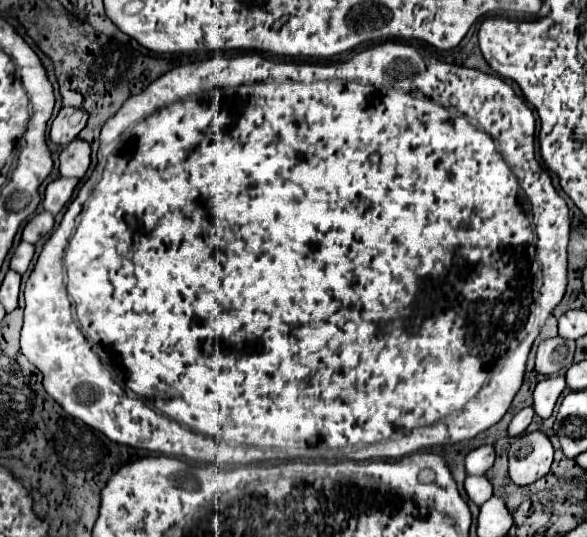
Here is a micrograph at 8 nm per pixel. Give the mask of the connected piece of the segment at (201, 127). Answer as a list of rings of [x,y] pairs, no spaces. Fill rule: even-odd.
[[[385,42],[385,44],[379,44],[379,46],[373,46],[373,48],[367,48],[367,50],[363,50],[363,51],[359,51],[359,52],[354,52],[354,53],[352,53],[352,52],[350,52],[350,53],[351,53],[351,54],[350,54],[350,55],[352,55],[352,54],[353,54],[353,55],[355,55],[355,56],[353,56],[353,58],[349,58],[349,60],[345,60],[345,62],[339,62],[339,61],[336,61],[336,62],[331,62],[331,63],[328,63],[328,64],[325,64],[325,65],[323,65],[323,64],[319,64],[319,63],[317,63],[317,64],[316,64],[316,63],[309,63],[309,64],[308,64],[308,63],[304,63],[304,62],[301,62],[301,63],[299,63],[299,62],[283,62],[283,61],[282,61],[282,62],[278,62],[278,63],[277,63],[277,62],[271,62],[271,60],[267,60],[267,58],[261,58],[261,56],[259,56],[259,54],[254,54],[254,53],[246,53],[246,54],[243,54],[243,56],[237,56],[237,57],[227,57],[227,56],[225,56],[225,55],[222,55],[222,52],[215,52],[215,55],[214,55],[214,54],[213,54],[213,55],[212,55],[212,56],[211,56],[211,57],[210,57],[210,58],[208,58],[208,59],[205,59],[205,60],[203,60],[203,61],[199,61],[199,62],[191,62],[191,63],[188,63],[188,64],[184,64],[184,65],[180,65],[180,66],[177,66],[177,67],[176,67],[176,68],[173,68],[173,69],[172,69],[172,70],[169,70],[169,72],[167,72],[167,74],[163,74],[163,76],[161,76],[161,78],[157,78],[157,80],[155,80],[155,82],[151,82],[151,84],[149,84],[149,86],[147,86],[147,88],[145,88],[145,90],[143,90],[143,92],[141,92],[141,94],[137,94],[137,96],[129,96],[129,98],[127,98],[127,100],[125,100],[125,104],[123,104],[123,106],[121,106],[121,108],[119,108],[119,110],[117,110],[117,112],[115,112],[115,114],[113,114],[113,116],[111,116],[111,118],[109,118],[109,120],[107,120],[107,122],[105,122],[105,124],[103,124],[103,128],[101,128],[101,131],[100,131],[100,137],[99,137],[99,139],[100,139],[100,146],[99,146],[99,150],[98,150],[98,153],[97,153],[97,158],[98,158],[98,163],[97,163],[97,165],[96,165],[96,167],[95,167],[95,169],[94,169],[94,171],[93,171],[93,173],[92,173],[92,175],[91,175],[91,176],[90,176],[90,177],[89,177],[89,179],[88,179],[88,180],[87,180],[87,181],[86,181],[86,182],[84,182],[84,184],[83,184],[83,186],[82,186],[82,187],[81,187],[81,189],[80,189],[80,191],[79,191],[79,193],[78,193],[78,195],[77,195],[77,197],[76,197],[76,198],[75,198],[75,199],[74,199],[74,200],[73,200],[73,201],[72,201],[72,202],[71,202],[71,203],[70,203],[70,205],[69,205],[69,206],[68,206],[68,207],[67,207],[67,210],[66,210],[66,212],[65,212],[65,214],[64,214],[64,216],[63,216],[63,219],[62,219],[62,221],[61,221],[61,223],[60,223],[60,225],[59,225],[59,227],[58,227],[58,228],[57,228],[57,229],[56,229],[56,230],[54,230],[54,231],[53,231],[53,234],[51,234],[51,238],[49,238],[49,240],[47,240],[47,242],[45,242],[45,246],[43,246],[43,252],[41,252],[41,254],[39,254],[39,260],[37,260],[37,264],[35,264],[35,268],[33,268],[33,272],[31,272],[31,276],[29,276],[29,280],[27,280],[27,286],[25,286],[25,302],[27,302],[27,306],[25,306],[25,324],[23,324],[23,330],[21,330],[21,354],[23,354],[23,356],[25,356],[25,358],[27,358],[27,360],[29,360],[29,362],[31,362],[31,364],[33,364],[33,366],[35,366],[35,368],[39,368],[39,370],[41,370],[41,374],[43,374],[43,388],[45,388],[45,390],[47,390],[47,394],[49,394],[49,396],[51,396],[51,398],[53,398],[53,400],[57,400],[57,402],[59,402],[59,404],[61,404],[61,406],[63,406],[63,410],[65,410],[65,412],[67,412],[67,414],[71,414],[71,416],[75,416],[75,418],[79,418],[79,420],[83,420],[83,422],[87,422],[87,426],[91,426],[91,428],[97,428],[97,430],[99,430],[99,432],[103,432],[103,434],[105,434],[105,436],[107,436],[107,438],[111,438],[111,440],[113,440],[113,442],[119,442],[119,444],[127,444],[127,446],[133,446],[133,448],[141,448],[141,450],[149,450],[149,452],[159,452],[159,454],[165,454],[165,456],[183,456],[183,458],[191,458],[191,460],[197,460],[197,462],[203,462],[203,464],[217,464],[217,466],[231,466],[231,464],[253,464],[253,462],[267,462],[267,460],[285,460],[285,458],[295,458],[295,456],[301,456],[301,454],[299,454],[299,452],[307,452],[307,454],[305,454],[305,456],[309,456],[309,458],[317,458],[317,456],[321,456],[321,458],[341,458],[341,460],[345,460],[345,458],[347,458],[347,460],[373,460],[373,458],[401,458],[401,456],[405,456],[405,454],[411,454],[411,452],[417,452],[417,450],[425,450],[425,448],[429,448],[429,446],[435,446],[435,444],[455,444],[455,442],[463,442],[463,440],[471,440],[471,438],[475,438],[475,436],[477,436],[477,434],[479,434],[479,432],[483,432],[483,430],[487,430],[487,428],[491,428],[491,426],[493,426],[493,424],[497,424],[497,422],[499,422],[499,420],[501,420],[501,418],[503,418],[503,416],[505,416],[505,412],[507,412],[507,410],[509,410],[509,406],[511,406],[511,402],[513,402],[513,398],[514,398],[514,396],[515,396],[515,395],[516,395],[516,394],[517,394],[517,392],[518,392],[518,391],[519,391],[519,389],[520,389],[520,387],[521,387],[521,385],[522,385],[522,384],[523,384],[523,380],[524,380],[524,376],[525,376],[525,368],[527,368],[527,359],[528,359],[528,356],[529,356],[529,350],[531,350],[531,346],[532,346],[532,344],[533,344],[533,342],[534,342],[534,340],[535,340],[535,339],[536,339],[536,337],[537,337],[537,336],[538,336],[538,335],[539,335],[539,333],[540,333],[540,330],[541,330],[541,329],[542,329],[542,327],[543,327],[543,325],[544,325],[544,324],[545,324],[545,322],[546,322],[546,320],[547,320],[547,318],[548,318],[548,317],[549,317],[549,315],[550,315],[550,314],[551,314],[551,310],[553,310],[553,308],[555,308],[555,306],[557,306],[557,304],[559,304],[559,302],[561,302],[561,298],[563,298],[563,294],[565,294],[565,290],[567,290],[567,242],[569,242],[569,208],[567,208],[567,204],[565,204],[565,200],[561,200],[561,196],[559,196],[559,194],[557,194],[557,192],[555,192],[555,188],[553,188],[553,184],[551,184],[551,176],[549,176],[549,172],[547,172],[547,170],[545,170],[545,168],[543,168],[543,166],[541,166],[541,164],[539,164],[539,162],[537,162],[537,158],[535,158],[535,116],[533,116],[533,112],[531,112],[531,110],[529,110],[529,106],[527,106],[527,104],[525,104],[525,100],[523,100],[523,98],[519,98],[519,96],[517,96],[517,94],[515,94],[515,90],[513,90],[513,88],[511,88],[511,86],[509,86],[509,84],[507,84],[507,82],[503,82],[503,80],[501,80],[501,78],[499,78],[499,76],[491,76],[491,74],[485,74],[485,72],[479,72],[479,70],[473,70],[473,68],[469,68],[469,67],[466,67],[466,66],[459,66],[459,65],[457,65],[457,64],[448,64],[448,63],[445,63],[445,62],[439,62],[439,60],[435,60],[435,57],[432,57],[432,58],[425,58],[425,56],[421,56],[421,54],[419,54],[419,50],[417,50],[417,48],[413,48],[413,46],[405,46],[405,44],[395,44],[395,42]],[[405,88],[409,88],[409,90],[419,90],[419,92],[422,92],[422,97],[423,97],[423,98],[424,98],[424,99],[426,99],[426,97],[427,97],[427,100],[423,100],[423,99],[421,99],[421,98],[418,98],[418,97],[417,97],[417,96],[415,96],[415,95],[412,95],[412,94],[411,94],[411,93],[409,93],[409,92],[401,92],[401,90],[405,90]],[[509,286],[511,286],[511,304],[509,304],[509,302],[501,302],[501,300],[499,300],[499,296],[503,296],[503,294],[505,294],[505,292],[507,292],[507,290],[509,290]],[[497,304],[505,304],[505,310],[507,310],[507,308],[515,308],[515,306],[519,306],[519,304],[521,304],[521,306],[519,306],[519,310],[515,310],[515,326],[511,326],[511,330],[507,330],[507,336],[509,336],[509,338],[511,338],[511,334],[516,334],[516,336],[515,336],[515,337],[516,337],[516,338],[514,338],[514,339],[512,339],[512,341],[511,341],[511,342],[510,342],[510,344],[509,344],[509,347],[508,347],[508,349],[507,349],[507,351],[506,351],[506,352],[505,352],[505,353],[504,353],[504,354],[503,354],[503,355],[502,355],[502,356],[501,356],[501,352],[495,352],[495,350],[497,350],[497,348],[495,348],[495,346],[497,346],[497,342],[499,342],[499,340],[497,340],[497,326],[499,326],[499,322],[501,322],[501,320],[505,320],[505,314],[507,314],[507,312],[499,312],[499,314],[497,314],[497,312],[495,312],[495,306],[497,306]],[[285,448],[289,448],[289,450],[291,450],[291,452],[289,452],[289,454],[281,454],[281,450],[285,450]]]

